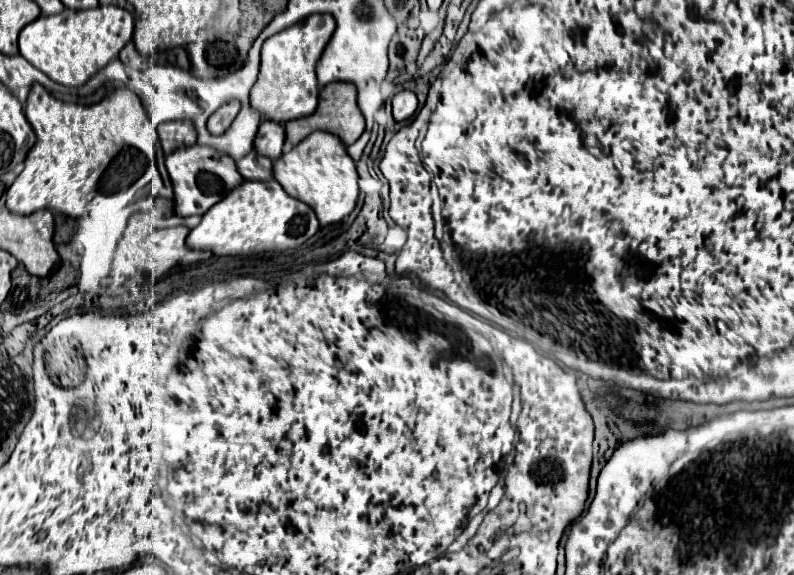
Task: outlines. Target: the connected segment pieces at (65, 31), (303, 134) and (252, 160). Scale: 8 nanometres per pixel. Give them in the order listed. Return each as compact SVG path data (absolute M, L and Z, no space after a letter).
M119 6L91 10L65 8L53 16L39 16L19 34L19 50L25 60L63 86L83 86L95 72L107 66L133 36L133 16Z
M331 82L321 90L319 96L319 106L317 112L313 112L313 116L307 118L297 118L297 120L289 120L285 124L285 134L287 134L287 144L295 146L299 144L303 138L307 138L309 134L323 130L323 132L331 132L335 136L341 138L341 142L345 146L353 144L355 140L359 140L359 136L365 130L365 118L357 106L357 88L351 82Z
M251 150L247 156L237 160L237 170L241 172L245 180L271 180L273 178L271 176L273 162L267 156L257 154L255 150Z

